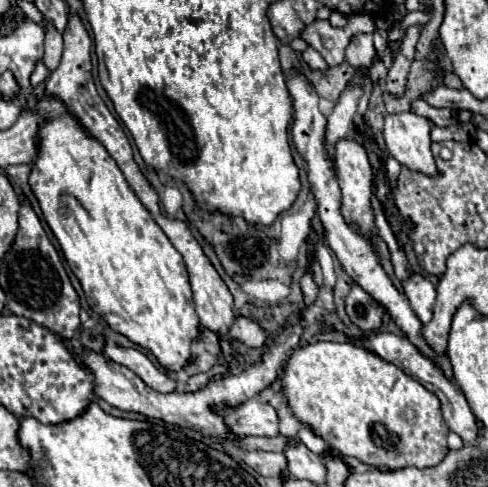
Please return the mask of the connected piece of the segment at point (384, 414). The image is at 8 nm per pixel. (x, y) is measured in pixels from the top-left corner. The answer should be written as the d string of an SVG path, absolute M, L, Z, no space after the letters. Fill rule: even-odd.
M314 342L296 350L284 376L280 378L284 386L284 396L288 398L298 420L306 422L314 432L318 432L334 450L344 456L358 458L362 464L372 468L428 468L436 466L448 452L448 432L440 410L440 400L428 392L422 384L406 376L400 368L384 362L380 356L354 346L350 342Z

